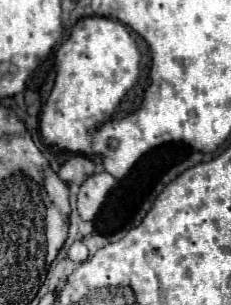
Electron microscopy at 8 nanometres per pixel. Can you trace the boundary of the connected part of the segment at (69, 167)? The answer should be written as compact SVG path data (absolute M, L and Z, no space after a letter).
M73 155L73 157L69 157L63 165L61 165L61 169L59 169L59 177L63 179L63 181L67 181L67 183L83 183L89 175L93 175L95 173L95 165L93 165L93 161L89 159L89 157L85 157L85 155Z

